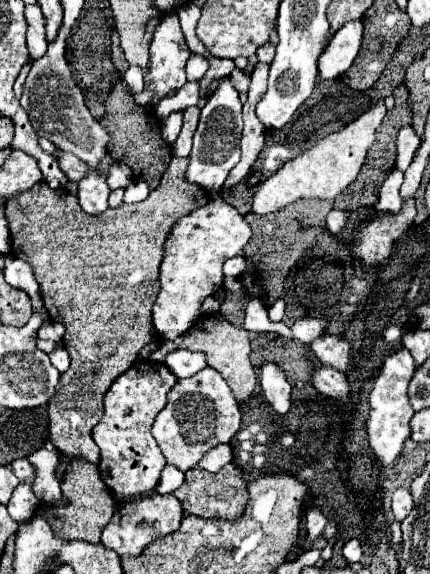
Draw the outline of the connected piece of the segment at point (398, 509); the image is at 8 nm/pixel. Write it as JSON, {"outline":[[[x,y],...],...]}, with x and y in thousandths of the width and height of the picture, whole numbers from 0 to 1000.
{"outline":[[[928,848],[914,859],[914,897],[923,908],[937,908],[947,901],[947,894],[960,887],[960,866],[951,859],[951,852]]]}

